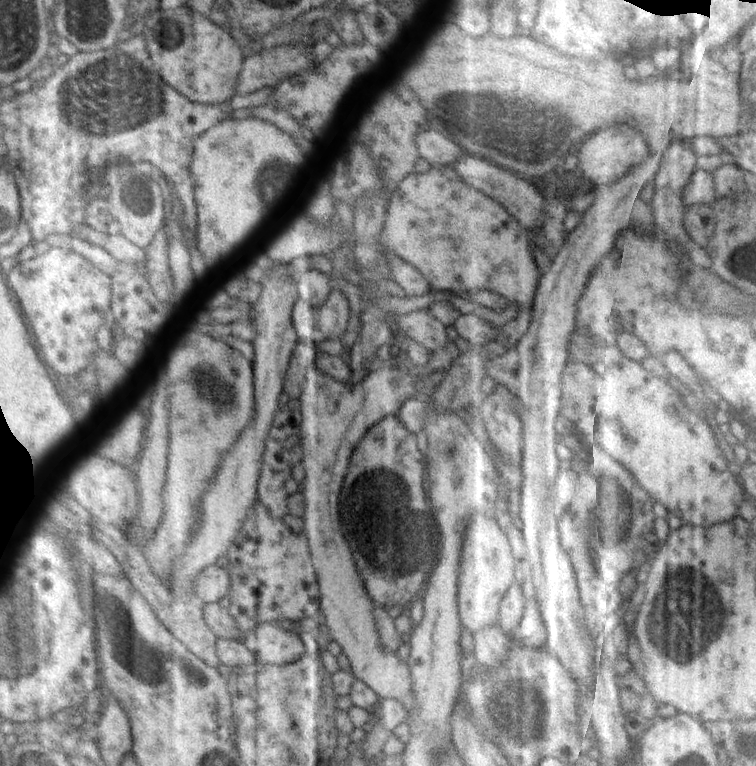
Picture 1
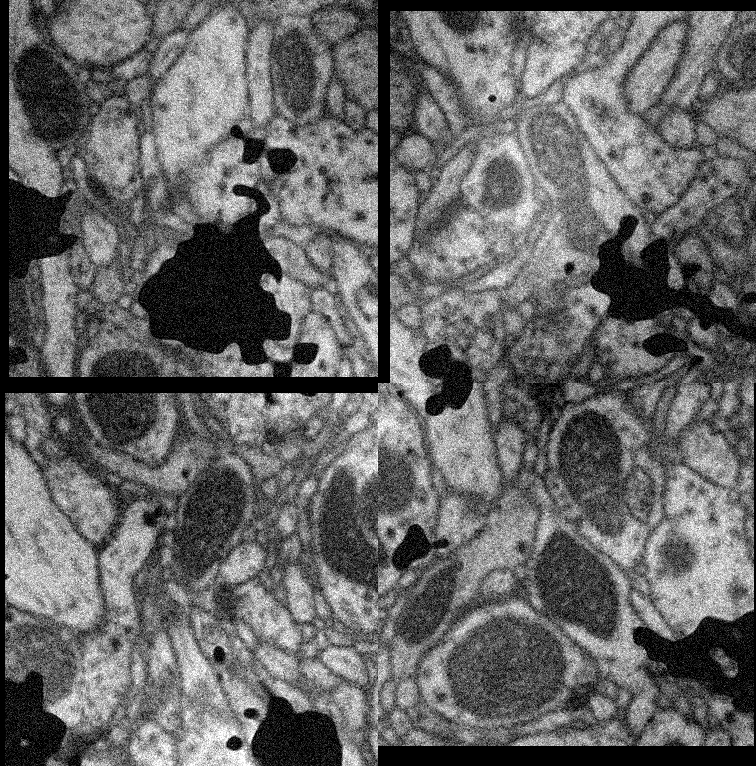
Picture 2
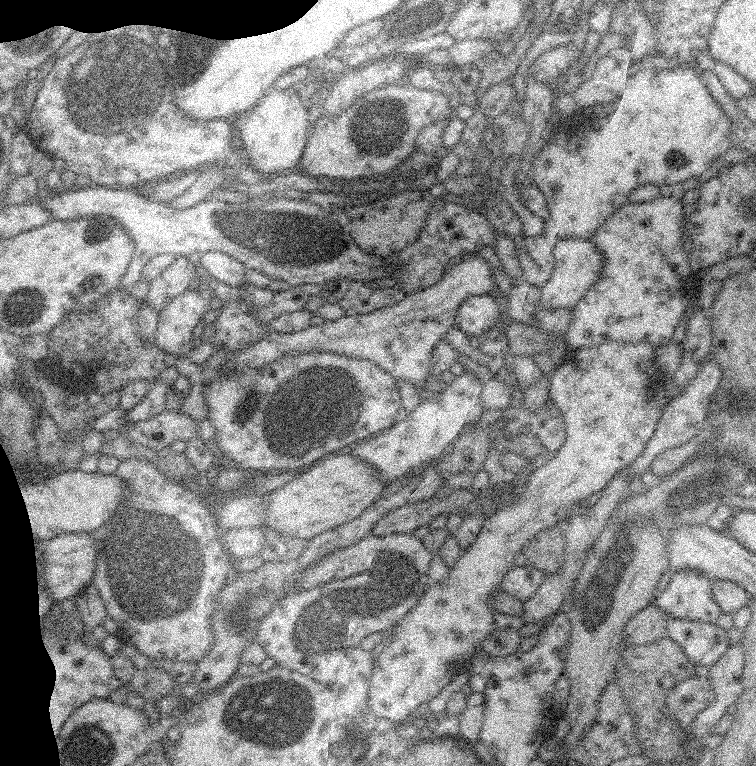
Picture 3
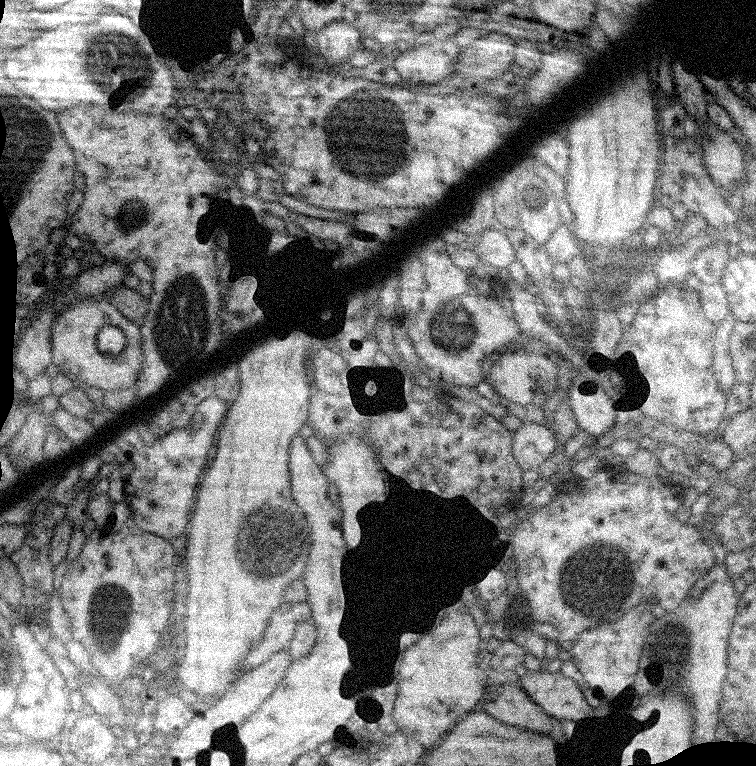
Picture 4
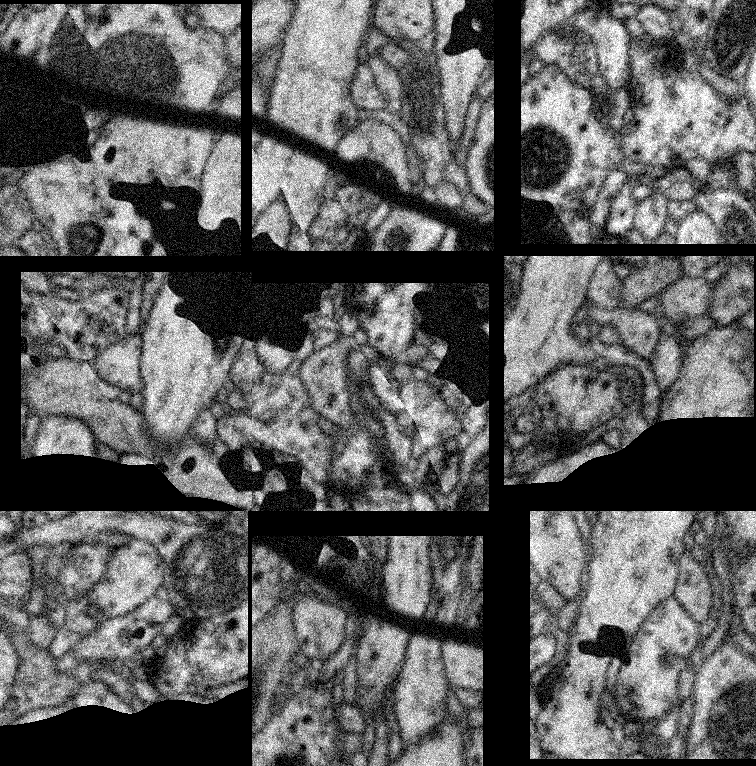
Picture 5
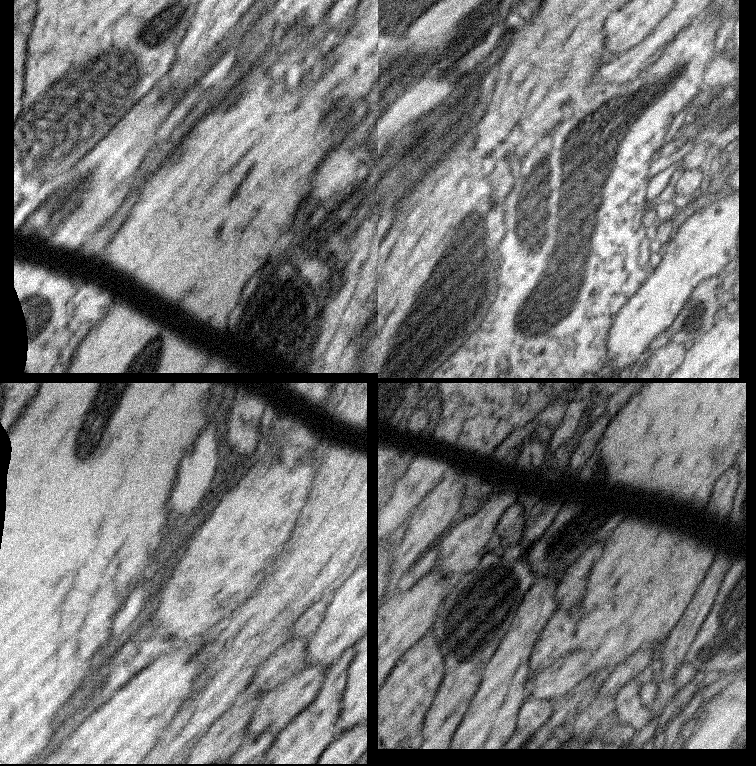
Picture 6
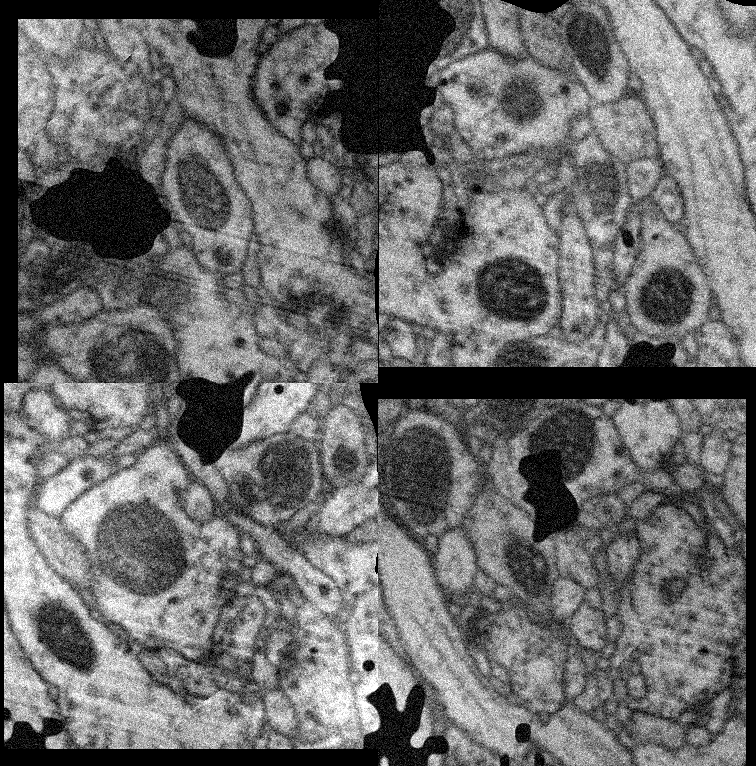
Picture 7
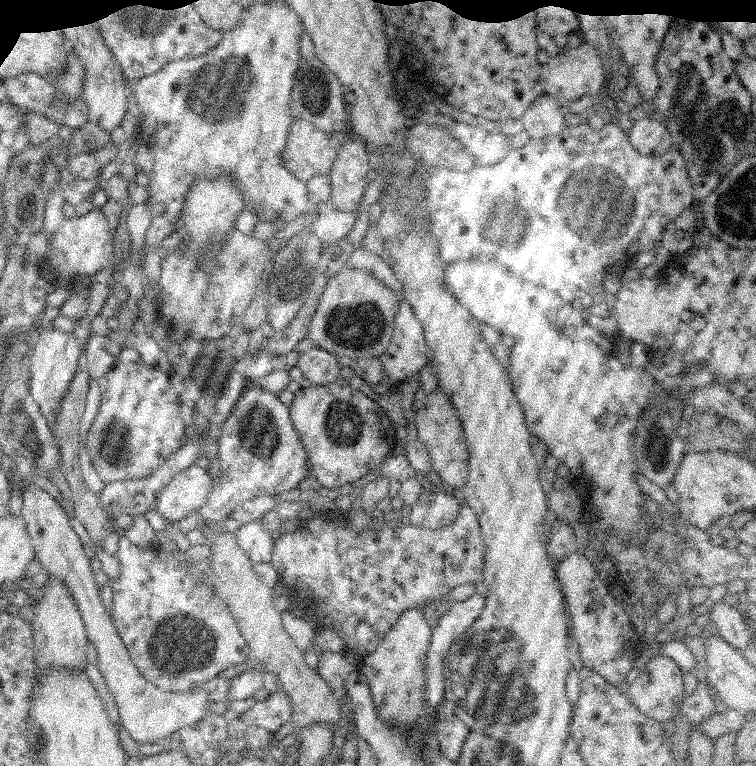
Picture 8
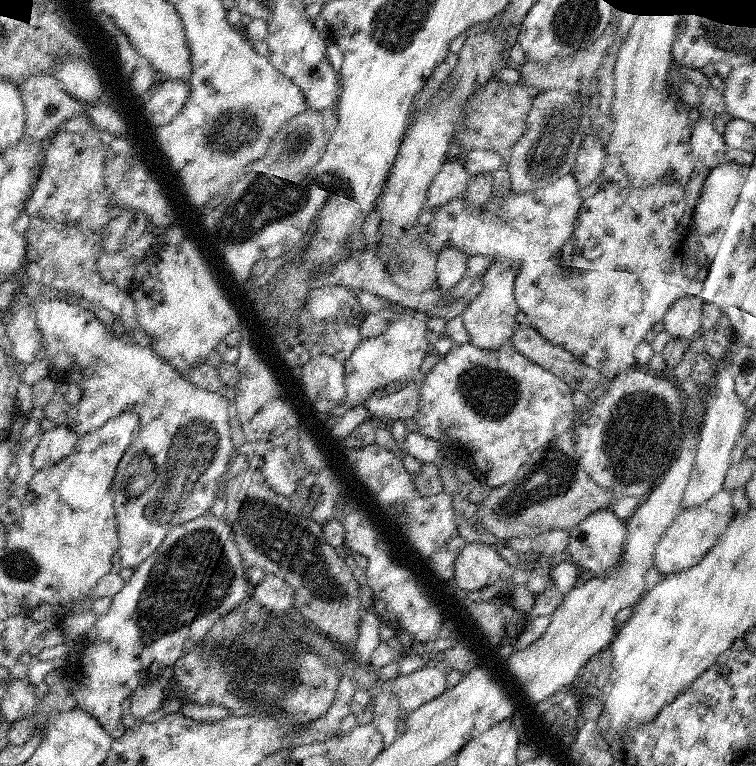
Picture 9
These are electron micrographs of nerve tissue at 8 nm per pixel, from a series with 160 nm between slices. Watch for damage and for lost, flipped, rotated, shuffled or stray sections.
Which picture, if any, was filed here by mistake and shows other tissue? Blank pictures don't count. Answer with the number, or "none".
6

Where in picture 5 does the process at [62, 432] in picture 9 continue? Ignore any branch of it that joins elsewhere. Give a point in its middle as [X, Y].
[537, 651]

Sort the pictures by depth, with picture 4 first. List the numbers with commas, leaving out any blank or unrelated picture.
4, 8, 5, 7, 9, 2, 3, 1

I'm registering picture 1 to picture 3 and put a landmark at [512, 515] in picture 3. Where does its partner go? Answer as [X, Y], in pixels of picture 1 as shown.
[555, 370]

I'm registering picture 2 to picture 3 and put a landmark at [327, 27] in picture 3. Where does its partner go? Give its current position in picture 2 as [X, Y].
[14, 443]

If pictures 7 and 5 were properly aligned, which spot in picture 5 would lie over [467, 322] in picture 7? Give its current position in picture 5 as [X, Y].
[590, 187]

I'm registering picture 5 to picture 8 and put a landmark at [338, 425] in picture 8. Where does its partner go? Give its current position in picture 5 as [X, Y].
[399, 288]

